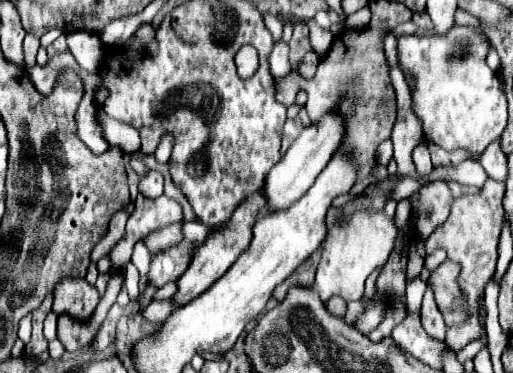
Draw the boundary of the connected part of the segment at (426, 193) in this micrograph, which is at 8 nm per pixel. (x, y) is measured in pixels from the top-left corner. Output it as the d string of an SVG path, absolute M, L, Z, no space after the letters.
M433 181L421 191L411 195L413 209L419 211L417 217L417 231L427 237L437 223L443 223L451 211L453 205L453 193L447 185L447 181Z

